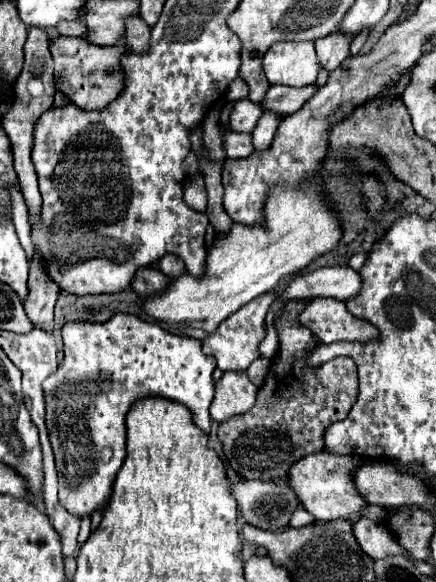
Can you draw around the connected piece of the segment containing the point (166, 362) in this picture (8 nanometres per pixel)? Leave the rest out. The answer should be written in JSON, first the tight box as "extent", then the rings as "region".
{"extent":[42,314,216,518],"region":[[[114,314],[104,324],[68,322],[62,328],[62,342],[64,360],[42,384],[46,400],[46,428],[60,478],[60,504],[70,514],[86,518],[96,510],[102,512],[110,500],[114,478],[126,458],[126,414],[140,396],[162,396],[186,406],[192,414],[194,426],[198,426],[204,434],[210,432],[212,422],[208,408],[214,396],[212,372],[216,368],[216,360],[200,352],[200,340],[168,334],[158,324],[142,322],[132,314]]]}

